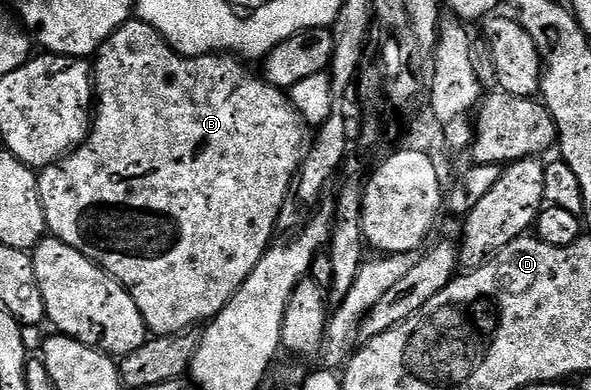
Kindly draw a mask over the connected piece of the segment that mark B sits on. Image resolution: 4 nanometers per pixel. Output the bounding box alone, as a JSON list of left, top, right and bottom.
[37,18,307,336]

